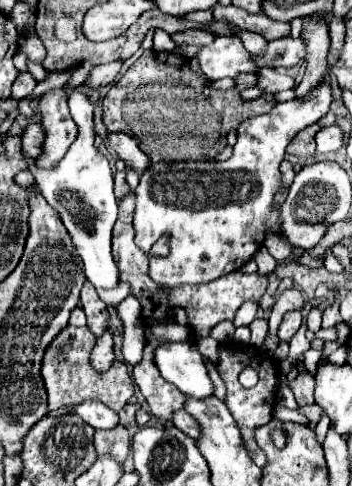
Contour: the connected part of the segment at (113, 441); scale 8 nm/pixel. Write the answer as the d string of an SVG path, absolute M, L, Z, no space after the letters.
M116 426L108 432L96 430L96 434L94 434L94 446L96 446L98 456L112 454L118 462L126 460L128 444L130 444L130 436L128 436L128 430L124 426Z

